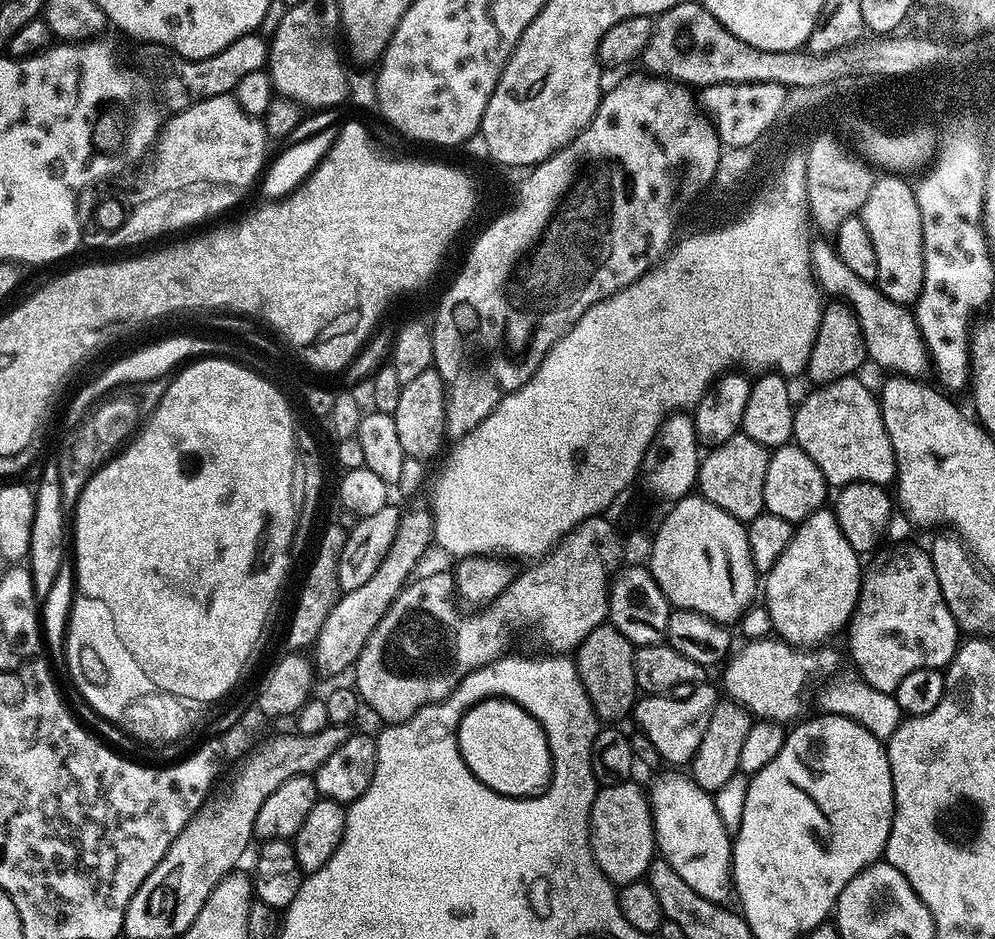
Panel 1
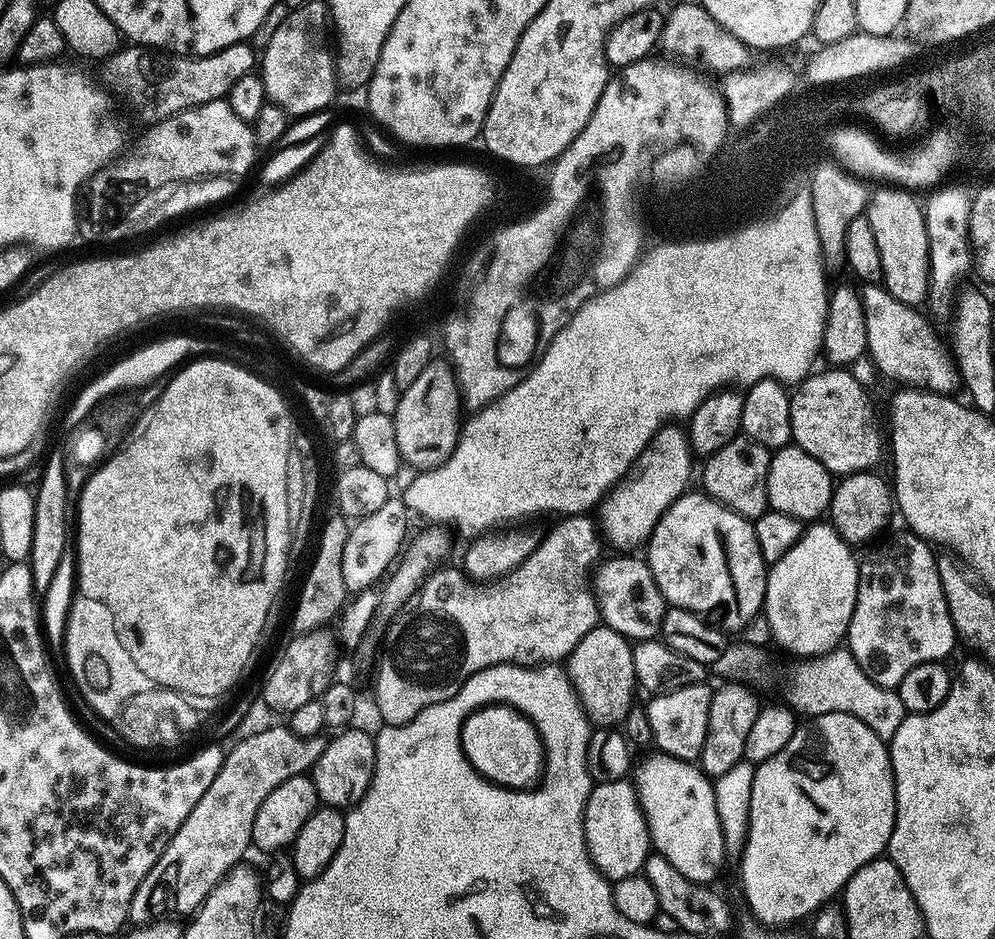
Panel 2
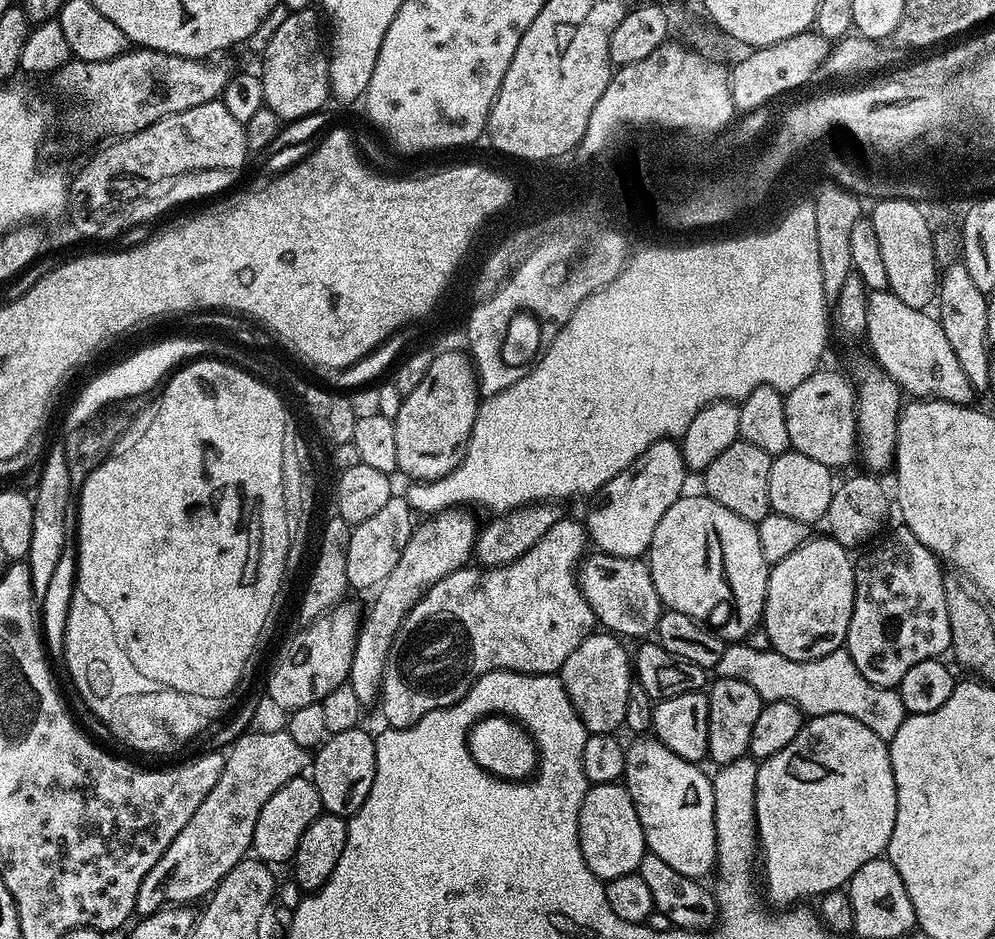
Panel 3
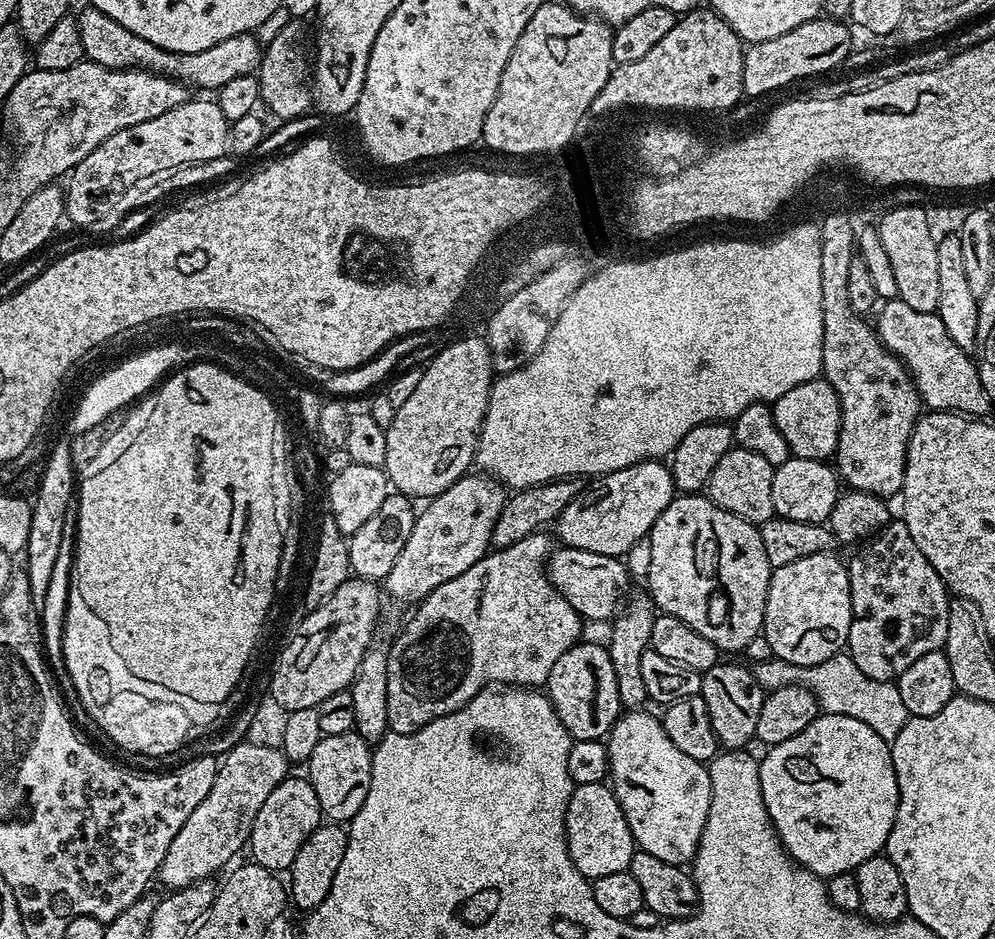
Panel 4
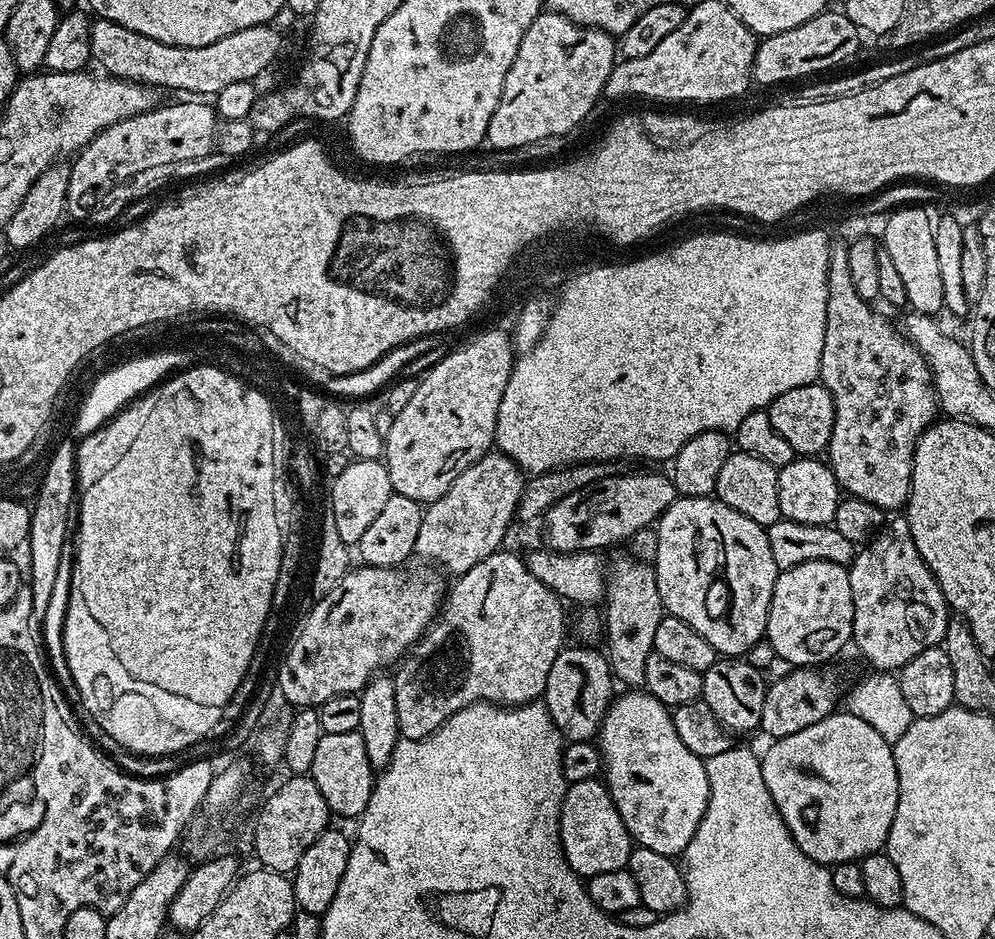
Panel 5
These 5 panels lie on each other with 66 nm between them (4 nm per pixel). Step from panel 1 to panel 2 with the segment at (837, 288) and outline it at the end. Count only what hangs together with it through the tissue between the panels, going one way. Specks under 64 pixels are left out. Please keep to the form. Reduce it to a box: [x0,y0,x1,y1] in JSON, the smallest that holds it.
[863,286,961,394]

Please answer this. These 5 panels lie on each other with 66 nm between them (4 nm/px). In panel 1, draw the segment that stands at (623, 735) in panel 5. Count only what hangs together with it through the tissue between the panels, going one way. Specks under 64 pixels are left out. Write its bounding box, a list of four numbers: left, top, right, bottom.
[650,770,734,905]

